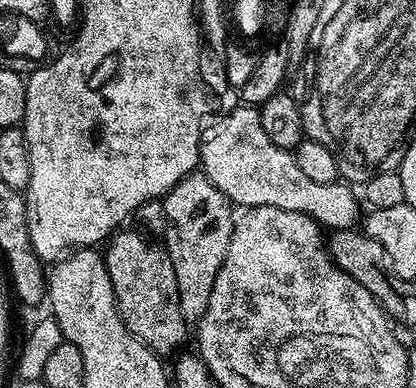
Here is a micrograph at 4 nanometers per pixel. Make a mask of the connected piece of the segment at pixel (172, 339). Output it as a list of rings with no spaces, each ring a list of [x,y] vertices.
[[[116,230],[110,236],[105,250],[107,272],[113,285],[119,316],[131,334],[149,350],[160,357],[174,356],[187,339],[189,320],[181,313],[173,261],[162,242],[154,243],[151,239],[145,239],[139,231],[125,230]]]

